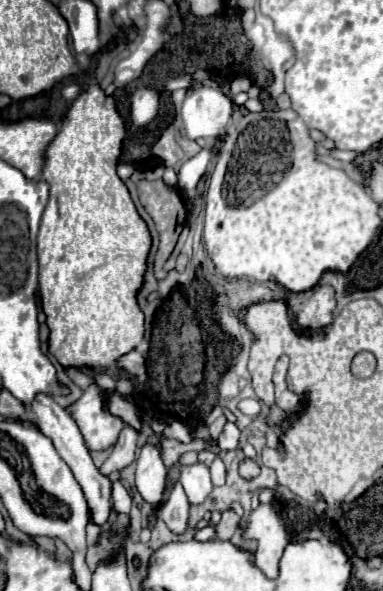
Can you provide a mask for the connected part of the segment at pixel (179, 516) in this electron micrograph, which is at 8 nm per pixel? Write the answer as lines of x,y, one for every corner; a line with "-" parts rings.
176,484
170,490
168,500
156,510
156,516
166,522
166,526
174,534
184,534
188,530
188,518
190,518
190,504
186,500
186,494
180,484

